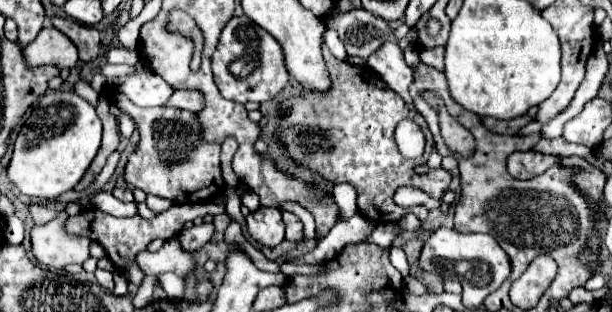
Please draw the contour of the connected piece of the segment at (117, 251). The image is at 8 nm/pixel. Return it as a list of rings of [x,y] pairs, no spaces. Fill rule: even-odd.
[[[222,197],[222,203],[214,203],[214,201],[208,201],[208,203],[196,203],[196,205],[172,205],[170,209],[166,209],[164,213],[152,217],[152,219],[142,219],[140,215],[134,215],[134,217],[112,217],[112,215],[106,215],[106,213],[100,213],[96,209],[90,209],[90,211],[84,211],[76,217],[70,217],[68,223],[66,223],[66,231],[70,235],[86,235],[90,237],[92,241],[104,245],[106,249],[106,255],[108,259],[114,261],[116,269],[122,271],[122,275],[128,279],[128,283],[134,283],[136,287],[142,285],[142,269],[136,265],[136,255],[140,251],[146,251],[146,245],[158,237],[174,237],[182,231],[182,225],[186,221],[194,221],[198,217],[204,217],[206,213],[210,215],[218,215],[218,213],[224,213],[226,211],[226,197]]]

